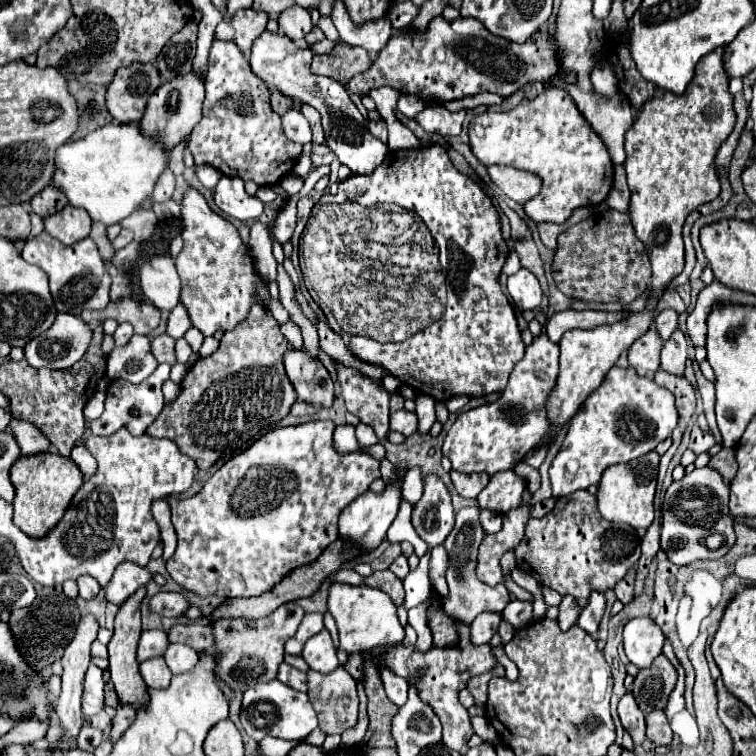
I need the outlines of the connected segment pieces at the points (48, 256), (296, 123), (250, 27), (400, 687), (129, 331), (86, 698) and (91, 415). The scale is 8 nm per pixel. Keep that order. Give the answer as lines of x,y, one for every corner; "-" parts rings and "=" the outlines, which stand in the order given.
42,231
38,237
28,239
24,243
22,259
40,267
42,271
46,271
48,283
50,283
50,293
52,293
54,307
58,313
80,315
84,311
84,303
86,303
86,309
102,311
110,303
110,299
108,299
110,275
106,273
98,247
94,245
94,241
90,237
66,247
60,241
56,241
54,237
50,237
46,231
=
290,109
284,117
282,117
282,127
284,127
284,133
290,141
294,143
310,143
312,141
312,131
310,131
310,125
308,121
304,119
304,115
296,109
=
252,9
238,11
232,17
232,27
234,27
234,43
242,53
248,53
256,37
266,29
268,15
266,13
256,13
=
382,671
382,683
384,683
384,689
386,689
388,699
390,699
394,705
402,707
402,705
406,703
408,683
406,683
402,677
394,675
392,671
=
120,323
118,329
116,329
116,333
114,333
114,341
116,341
116,345
126,345
132,335
134,335
132,325
130,323
=
93,663
88,666
84,679
84,695
82,695
82,711
84,715
94,715
104,709
103,671
=
98,391
98,393
88,401
88,405
86,405
86,409
84,409
86,423
90,423
92,419
96,419
102,411
104,411
104,393

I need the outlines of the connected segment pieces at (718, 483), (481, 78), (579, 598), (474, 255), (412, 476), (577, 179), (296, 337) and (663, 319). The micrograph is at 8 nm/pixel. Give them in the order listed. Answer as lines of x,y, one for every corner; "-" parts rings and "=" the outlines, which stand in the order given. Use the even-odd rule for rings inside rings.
710,467
694,469
686,473
680,481
674,481
664,495
662,503
662,551
676,565
688,565
696,559
718,559
726,555
726,551
734,545
734,529
732,517
728,517
728,485
720,477
718,471
-
712,533
720,533
724,537
724,545
716,551
710,551
704,545
704,539
-
674,539
682,539
682,547
674,543
=
434,17
424,31
394,31
370,69
352,77
348,89
356,95
368,95
370,89
388,85
406,95
418,95
422,99
438,97
442,101
462,99
480,91
508,97
520,87
534,81
544,83
560,71
550,41
554,39
548,33
538,31
538,35
518,45
492,35
476,19
458,17
446,21
444,17
=
576,491
566,497
560,497
556,501
556,507
544,515
542,519
530,519
526,525
524,541
514,549
516,553
516,565
530,573
538,583
558,591
560,595
572,595
580,607
588,603
590,591
606,591
612,589
626,573
628,569
638,561
640,557
640,537
628,535
624,531
616,531
616,525
606,521
598,513
598,499
596,495
590,495
588,491
=
440,145
390,151
370,175
350,175
338,185
338,191
346,191
346,201
356,201
364,207
396,203
412,209
424,221
440,249
448,303
440,321
402,343
378,343
362,335
346,333
326,309
328,325
342,335
346,347
358,359
384,367
404,385
428,393
436,401
448,401
454,395
482,397
502,393
510,371
524,357
526,347
520,339
514,309
498,283
498,275
508,257
508,245
502,239
500,217
488,195
452,165
=
412,467
406,475
406,483
402,487
402,495
406,503
418,503
422,497
422,471
420,467
=
546,89
534,99
522,99
512,111
480,113
468,125
468,133
470,149
484,167
508,165
542,177
539,195
523,206
536,223
564,223
574,209
604,201
612,187
612,161
602,139
562,89
=
292,321
284,323
282,325
282,333
286,335
286,339
290,341
290,345
294,349
302,349
302,335
300,335
300,327
296,323
292,323
=
660,311
656,315
656,329
664,341
670,339
670,335
678,327
678,313
676,311

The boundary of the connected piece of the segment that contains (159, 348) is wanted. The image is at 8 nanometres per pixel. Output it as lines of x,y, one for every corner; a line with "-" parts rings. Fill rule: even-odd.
158,335
156,339
152,339
152,355
156,357
158,363
176,363
176,351
174,351
176,341
168,335

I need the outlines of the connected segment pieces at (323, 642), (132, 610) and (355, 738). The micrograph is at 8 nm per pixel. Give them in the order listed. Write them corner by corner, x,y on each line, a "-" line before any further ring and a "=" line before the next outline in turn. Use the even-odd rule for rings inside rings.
322,629
318,635
314,635
306,641
302,657
308,663
308,667
318,673
332,673
340,665
332,637
326,629
=
138,589
126,603
122,603
118,615
116,615
116,623
114,623
114,637
108,643
108,651
110,651
110,673
112,673
112,683
116,687
118,699
122,705
132,705
136,707
136,711
140,711
140,707
146,707
148,697
148,685
142,681
140,675
140,661
136,657
136,649
138,649
138,641
140,641
140,633
142,633
142,625
140,625
140,601
144,599
146,589
=
366,693
358,695
360,697
360,715
358,715
358,723
348,729
346,733
342,733
342,747
352,747
358,745
364,735
366,735
366,727
368,727
368,717
366,717

